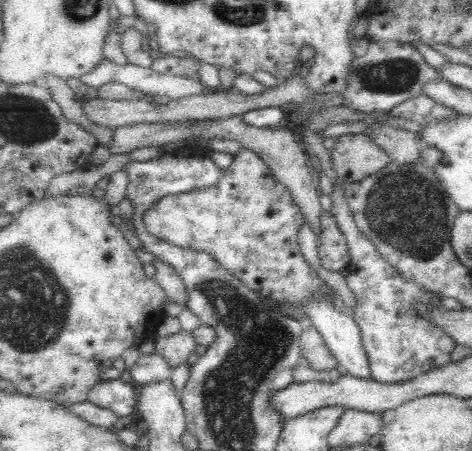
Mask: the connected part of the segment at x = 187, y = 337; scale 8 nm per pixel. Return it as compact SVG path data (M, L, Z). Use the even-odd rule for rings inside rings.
M181 330L171 337L156 337L155 352L166 359L167 364L172 368L187 362L188 357L194 354L196 348L195 338L191 332Z

